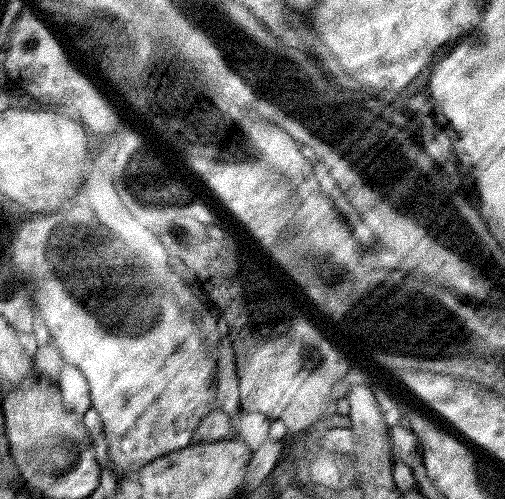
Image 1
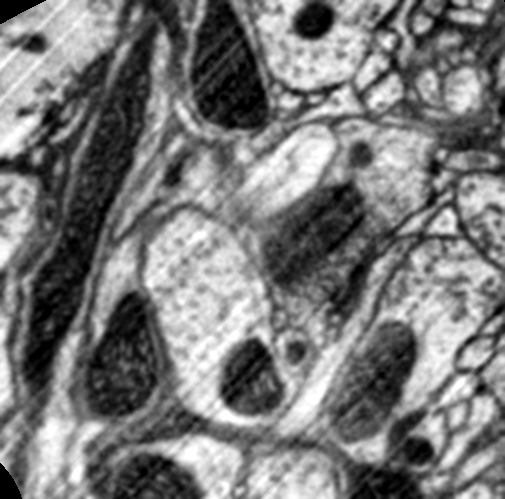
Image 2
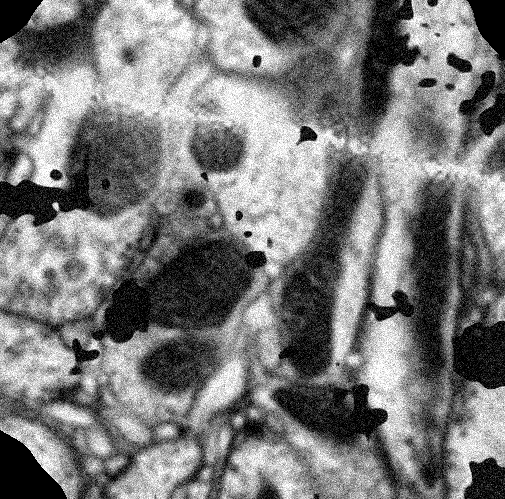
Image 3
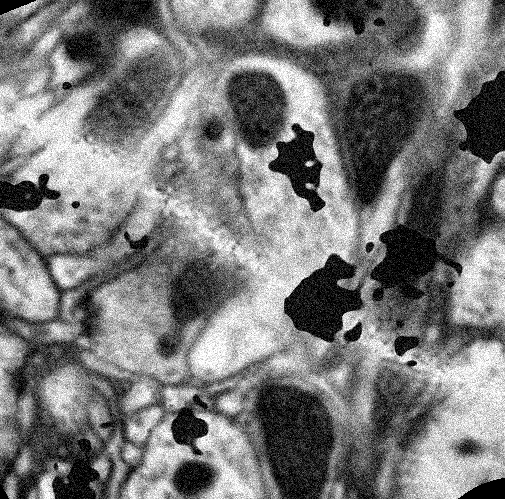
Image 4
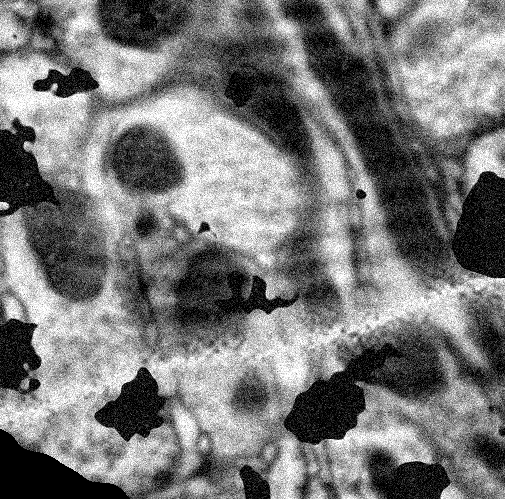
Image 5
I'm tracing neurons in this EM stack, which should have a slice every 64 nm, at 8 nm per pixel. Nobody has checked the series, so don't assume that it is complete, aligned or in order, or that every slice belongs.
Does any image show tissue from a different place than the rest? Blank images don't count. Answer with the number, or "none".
none

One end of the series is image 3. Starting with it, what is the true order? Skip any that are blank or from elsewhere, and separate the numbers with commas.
3, 5, 1, 2, 4

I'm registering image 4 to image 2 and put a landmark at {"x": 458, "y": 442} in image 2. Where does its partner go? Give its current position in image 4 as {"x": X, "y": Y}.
{"x": 39, "y": 57}

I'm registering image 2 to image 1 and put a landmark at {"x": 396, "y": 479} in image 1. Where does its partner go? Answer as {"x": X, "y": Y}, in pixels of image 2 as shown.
{"x": 427, "y": 30}

